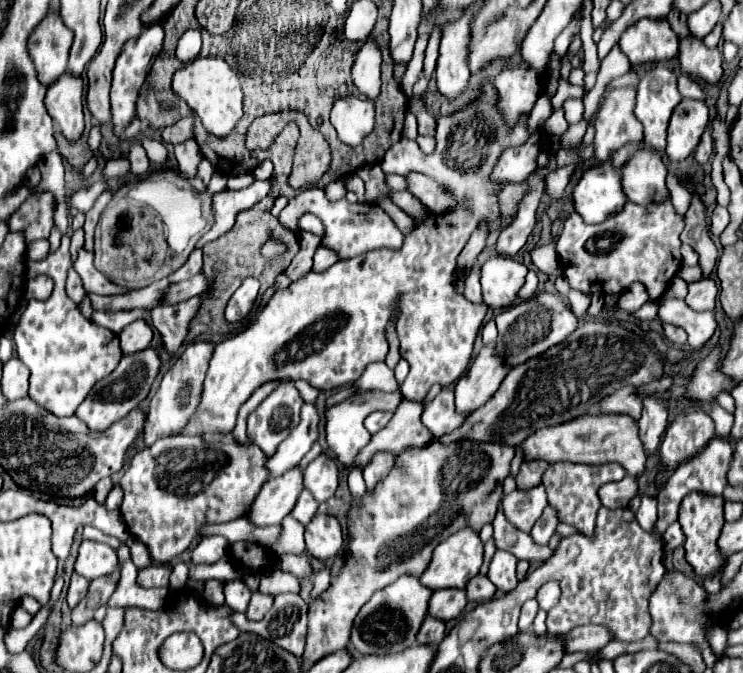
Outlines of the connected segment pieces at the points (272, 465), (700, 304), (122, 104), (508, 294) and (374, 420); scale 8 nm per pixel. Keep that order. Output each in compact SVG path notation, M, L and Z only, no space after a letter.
M304 404L302 406L302 414L300 414L300 424L290 432L290 436L278 446L276 454L270 456L268 460L268 470L270 476L282 476L284 472L288 472L292 466L296 466L306 452L318 442L318 424L320 424L320 416L316 412L314 404Z
M698 280L688 284L688 294L684 302L694 310L712 310L718 296L718 288L712 280Z
M152 24L148 28L142 30L138 40L128 40L116 60L116 68L114 68L114 80L112 80L112 92L110 92L110 100L112 100L112 118L114 118L114 132L120 134L122 128L136 116L136 98L140 92L140 86L144 82L144 78L150 72L152 62L156 60L156 56L162 50L162 40L164 40L164 32L162 32L162 24Z
M492 256L482 266L482 294L490 308L508 308L514 304L524 284L528 268L506 256Z
M376 410L376 412L372 412L372 414L368 414L368 416L366 416L364 426L370 430L370 434L374 434L374 432L378 432L380 428L384 428L384 426L390 422L390 418L392 418L392 412Z

